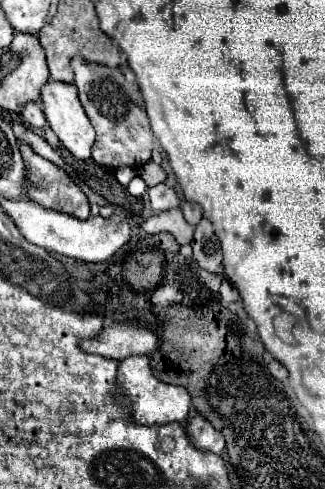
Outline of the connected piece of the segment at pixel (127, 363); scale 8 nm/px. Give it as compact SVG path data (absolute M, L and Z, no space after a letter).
M132 355L124 361L120 361L120 379L124 393L132 399L132 419L136 423L148 423L148 425L164 425L172 421L184 423L188 419L192 397L186 387L174 387L168 383L162 383L156 379L150 371L150 357L148 355Z

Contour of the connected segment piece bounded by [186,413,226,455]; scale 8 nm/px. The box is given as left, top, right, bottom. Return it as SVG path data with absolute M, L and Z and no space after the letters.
M196 413L188 425L186 425L186 431L190 433L192 437L192 443L198 447L198 449L204 449L204 451L212 451L212 453L224 453L224 437L220 431L216 431L208 419L204 419L200 413Z

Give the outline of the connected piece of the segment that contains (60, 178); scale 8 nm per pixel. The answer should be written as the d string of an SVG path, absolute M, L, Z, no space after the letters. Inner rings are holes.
M22 141L18 143L24 159L28 161L28 175L32 183L32 187L28 189L30 199L46 209L66 213L82 221L88 219L90 217L88 199L80 191L80 187L76 187L70 175L52 161L32 153L32 149L26 143Z

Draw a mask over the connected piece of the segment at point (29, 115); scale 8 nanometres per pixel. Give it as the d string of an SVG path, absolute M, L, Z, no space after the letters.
M26 105L24 107L24 111L22 111L22 117L24 117L24 123L28 125L28 127L34 127L34 129L44 129L46 127L46 117L44 117L44 113L42 113L42 109L38 107L38 105Z

